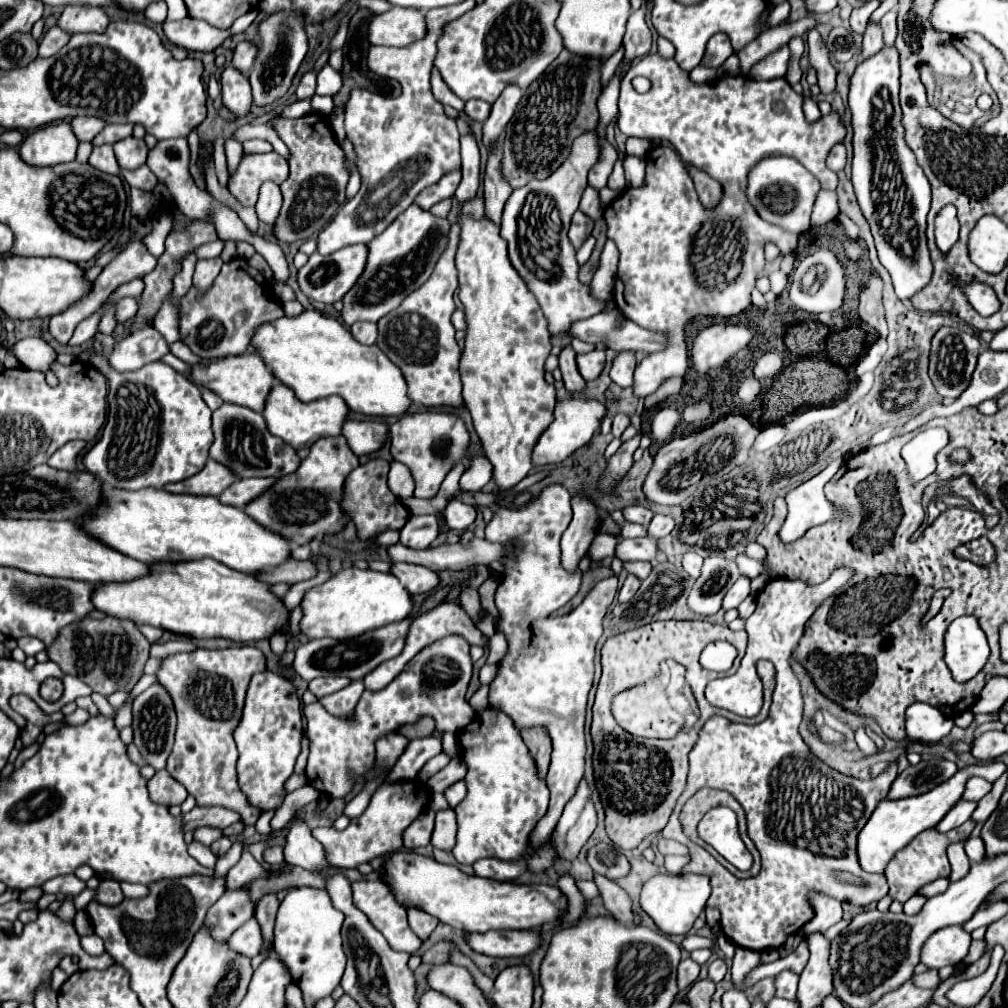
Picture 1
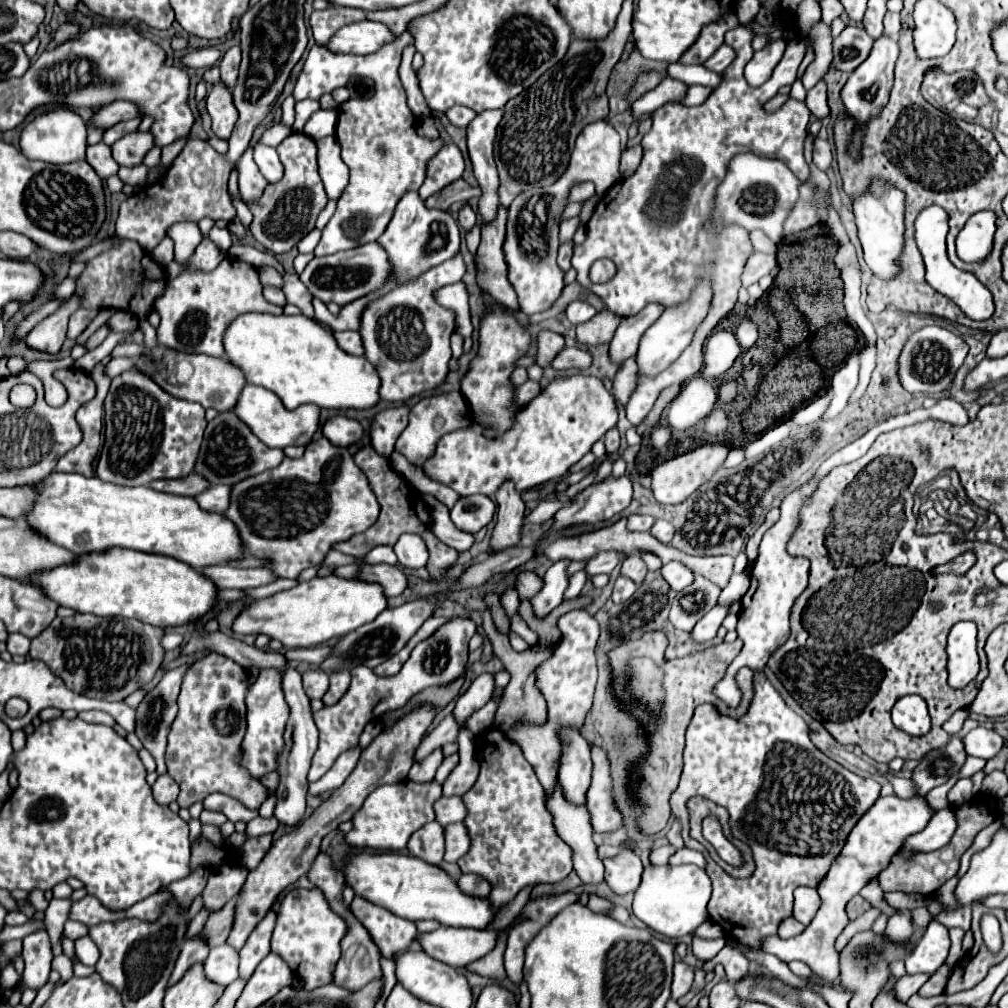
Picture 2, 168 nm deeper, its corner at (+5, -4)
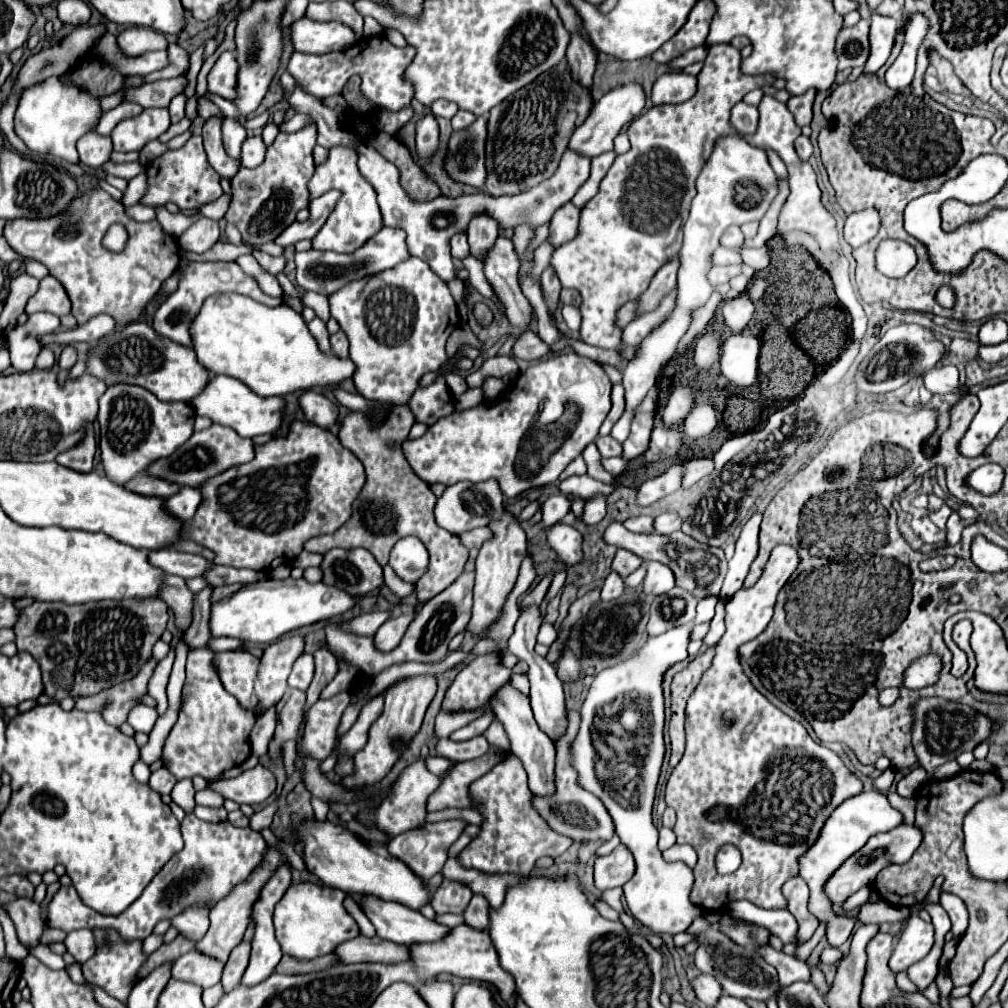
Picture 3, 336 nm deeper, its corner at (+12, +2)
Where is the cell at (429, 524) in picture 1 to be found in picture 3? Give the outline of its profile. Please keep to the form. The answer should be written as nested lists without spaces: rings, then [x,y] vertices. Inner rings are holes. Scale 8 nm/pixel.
[[[406,537],[394,545],[390,553],[390,567],[402,581],[416,583],[428,571],[428,559],[430,555],[422,541],[416,537]]]

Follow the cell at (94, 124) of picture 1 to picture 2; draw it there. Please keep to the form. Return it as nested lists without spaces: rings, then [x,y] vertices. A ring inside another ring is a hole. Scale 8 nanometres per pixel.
[[[111,103],[111,107],[103,107],[93,113],[93,117],[87,121],[87,127],[97,127],[97,129],[109,129],[121,121],[139,117],[139,111],[135,111],[133,103]]]

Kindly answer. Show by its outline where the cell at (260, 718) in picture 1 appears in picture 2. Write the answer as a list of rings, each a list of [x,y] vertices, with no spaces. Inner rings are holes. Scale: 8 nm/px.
[[[261,671],[255,683],[249,687],[249,693],[245,697],[247,703],[247,733],[241,743],[241,759],[239,765],[249,771],[253,779],[261,779],[263,775],[271,773],[279,765],[281,751],[285,747],[285,727],[289,721],[289,705],[285,701],[283,689],[281,689],[281,675],[279,671]]]

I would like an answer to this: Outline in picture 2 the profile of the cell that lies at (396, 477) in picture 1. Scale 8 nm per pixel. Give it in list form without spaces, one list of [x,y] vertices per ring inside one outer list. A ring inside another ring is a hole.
[[[407,407],[387,409],[387,411],[381,411],[373,421],[373,427],[371,427],[373,449],[387,461],[393,453],[397,437],[401,435],[403,427],[407,425],[407,413],[409,413]]]

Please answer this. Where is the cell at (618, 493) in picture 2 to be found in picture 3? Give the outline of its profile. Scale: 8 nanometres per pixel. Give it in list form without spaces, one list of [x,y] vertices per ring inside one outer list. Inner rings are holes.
[[[594,497],[590,501],[586,501],[584,505],[584,517],[582,521],[588,525],[596,525],[604,519],[606,515],[606,497]]]

